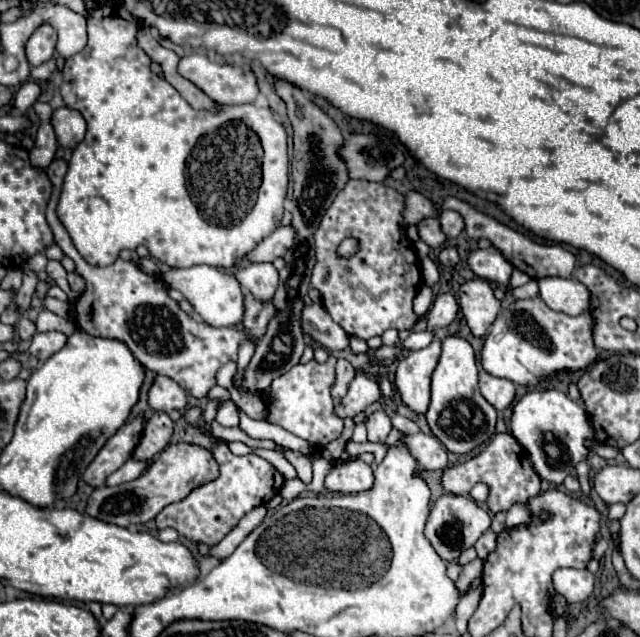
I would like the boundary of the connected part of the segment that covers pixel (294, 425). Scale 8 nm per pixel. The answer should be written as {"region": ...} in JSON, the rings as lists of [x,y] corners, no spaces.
{"region":[[[330,355],[330,359],[324,365],[316,361],[310,361],[306,365],[294,365],[290,373],[272,381],[272,387],[268,393],[268,399],[272,399],[268,407],[268,421],[310,441],[316,449],[340,437],[344,423],[334,415],[334,403],[330,397],[330,387],[334,385],[334,379],[336,379],[334,367],[336,367],[336,357]]]}

